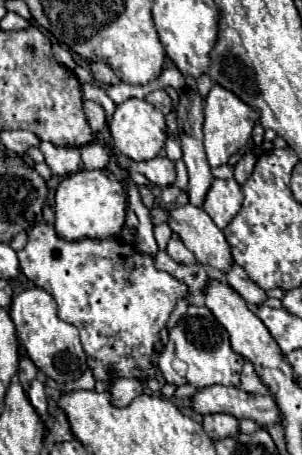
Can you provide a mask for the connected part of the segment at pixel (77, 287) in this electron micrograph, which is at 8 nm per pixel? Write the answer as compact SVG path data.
M40 221L28 231L28 243L18 251L18 261L22 273L40 289L48 291L58 303L58 317L80 331L84 351L88 355L88 367L94 373L96 381L112 383L122 377L134 377L140 381L154 377L152 353L154 343L160 341L160 331L166 325L176 301L188 297L186 285L176 281L172 275L158 271L154 267L154 257L138 253L134 245L122 243L120 239L78 239L66 241L56 229Z

